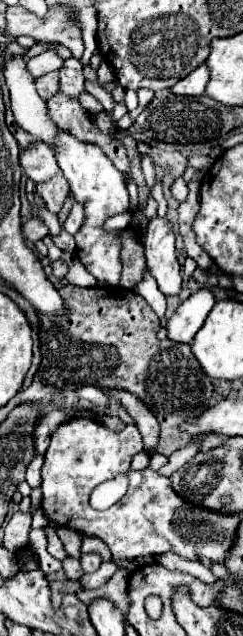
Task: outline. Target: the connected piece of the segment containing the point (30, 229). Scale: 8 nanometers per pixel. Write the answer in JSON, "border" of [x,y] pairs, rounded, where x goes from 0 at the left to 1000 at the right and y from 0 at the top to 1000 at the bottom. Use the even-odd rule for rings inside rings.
{"border":[[[123,343],[91,352],[91,371],[123,381],[148,381],[148,377],[173,377],[181,371],[198,371],[198,355],[173,349],[173,346],[148,346],[148,343]]]}

